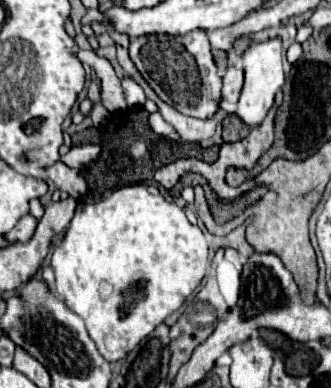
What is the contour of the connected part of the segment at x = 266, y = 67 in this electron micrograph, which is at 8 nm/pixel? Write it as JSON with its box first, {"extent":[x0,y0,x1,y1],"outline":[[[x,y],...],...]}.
{"extent":[235,40,285,130],"outline":[[[269,40],[263,44],[249,46],[249,50],[243,54],[243,70],[245,70],[245,84],[235,114],[243,120],[243,124],[249,130],[253,130],[263,122],[263,118],[271,110],[275,92],[285,84],[283,66],[281,66],[281,40]]]}

